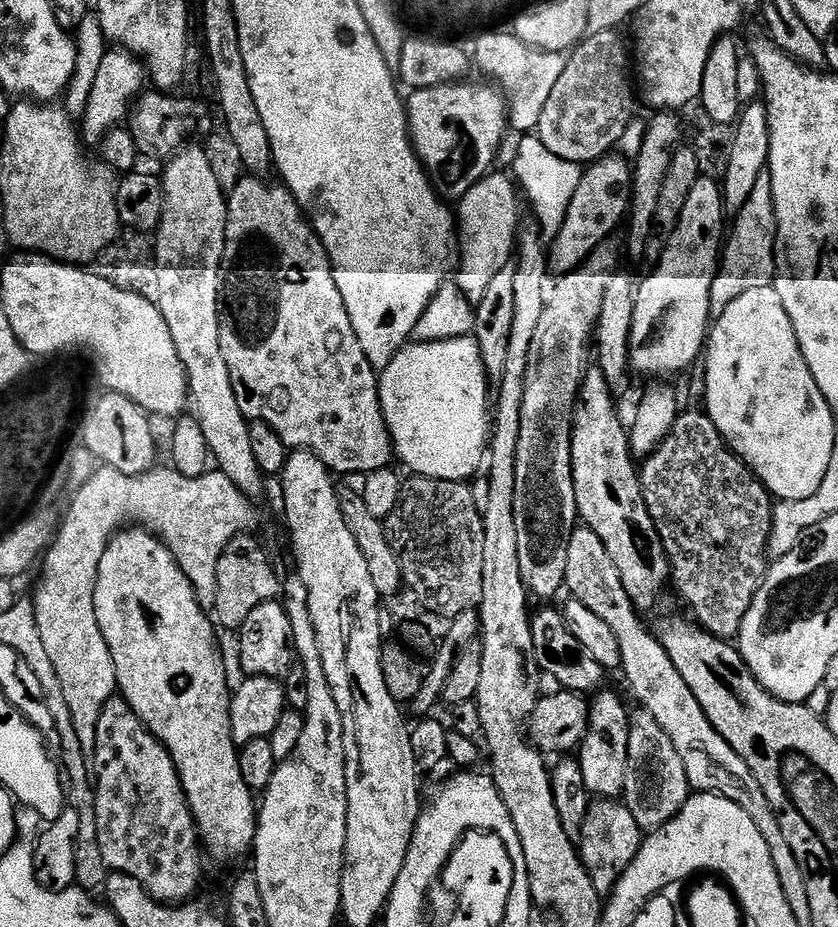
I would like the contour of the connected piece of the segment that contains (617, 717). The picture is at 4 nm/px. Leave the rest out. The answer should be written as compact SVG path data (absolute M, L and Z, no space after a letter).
M601 690L591 697L588 709L588 728L578 749L578 763L589 793L596 798L616 798L624 791L628 769L627 708L612 692Z

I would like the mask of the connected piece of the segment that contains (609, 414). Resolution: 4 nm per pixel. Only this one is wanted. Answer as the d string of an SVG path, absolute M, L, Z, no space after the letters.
M589 367L584 373L584 381L580 383L580 392L572 414L572 477L574 478L574 498L579 519L598 538L602 538L602 546L614 558L614 566L618 566L618 574L622 578L622 586L626 586L626 594L630 594L632 603L637 609L645 610L656 600L659 588L668 588L670 584L670 556L665 544L660 541L656 529L653 509L646 506L644 491L640 489L640 477L634 463L632 448L628 444L629 429L620 421L616 413L616 403L606 378L600 367Z

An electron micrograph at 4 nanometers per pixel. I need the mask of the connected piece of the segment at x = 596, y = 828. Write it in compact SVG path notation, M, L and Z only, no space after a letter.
M600 800L589 807L583 834L578 838L578 851L594 890L601 898L606 898L615 891L622 873L640 852L643 841L643 829L638 828L634 816L621 803Z

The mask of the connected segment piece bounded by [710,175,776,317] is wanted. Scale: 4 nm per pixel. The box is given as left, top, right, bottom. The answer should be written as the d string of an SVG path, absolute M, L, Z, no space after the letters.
M767 175L758 178L758 186L754 186L754 194L742 206L742 210L735 213L736 225L731 225L726 236L726 243L722 249L722 259L720 267L714 278L714 286L710 292L710 302L712 303L713 317L718 317L734 302L734 298L739 298L742 294L747 294L750 290L767 288L776 279L776 215L774 214L774 198L772 197L772 187Z

